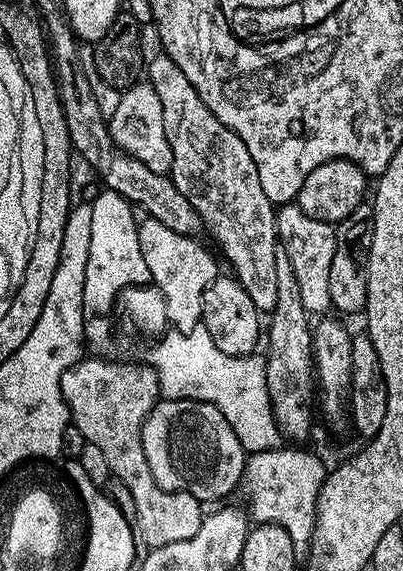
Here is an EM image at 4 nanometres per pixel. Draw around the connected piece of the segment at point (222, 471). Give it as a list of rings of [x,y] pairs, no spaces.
[[[186,393],[157,395],[142,423],[140,439],[144,441],[144,453],[156,481],[160,481],[164,489],[192,495],[199,501],[224,489],[236,477],[236,473],[240,473],[240,465],[247,452],[242,445],[242,438],[234,432],[224,409],[218,403],[199,401]]]

